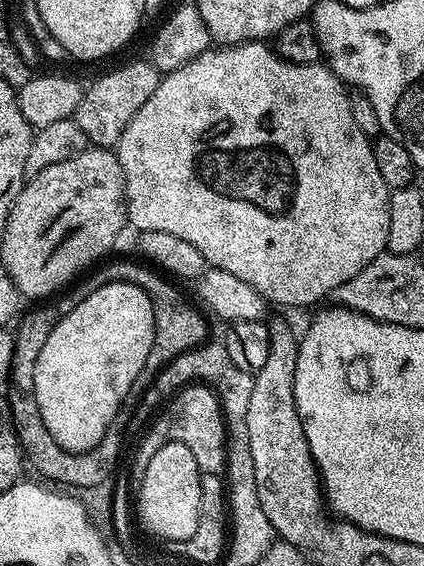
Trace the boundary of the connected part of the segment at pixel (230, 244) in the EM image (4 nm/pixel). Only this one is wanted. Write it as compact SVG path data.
M266 41L215 46L188 61L188 65L167 71L159 78L156 93L152 93L152 97L140 105L136 117L128 121L116 154L124 169L126 217L129 226L135 227L135 232L163 231L184 237L184 241L200 249L210 267L219 267L221 271L232 273L232 277L240 277L240 281L248 281L248 285L271 304L306 307L325 295L329 296L386 251L391 188L387 187L384 177L380 177L371 136L360 133L360 125L356 125L352 118L347 84L325 62L293 63L283 59Z

